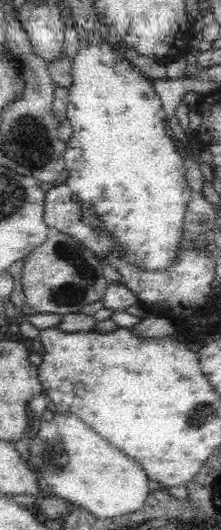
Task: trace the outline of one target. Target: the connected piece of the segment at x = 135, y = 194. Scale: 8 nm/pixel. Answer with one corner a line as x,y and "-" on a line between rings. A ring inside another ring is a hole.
93,35
91,39
83,41
79,51
77,51
77,57
73,59
73,85
69,87
68,90
68,106
67,106
67,117
71,121
71,126
73,126
73,135
70,141
66,144
66,151
64,154
64,168
67,171
67,180
59,185
53,186
46,192
44,203
43,203
43,219
49,227
55,227
57,231
63,232
64,234
70,235
72,238
80,241
102,262
108,263
109,257
113,255
116,251
121,252
122,260
128,261
135,268
139,269
149,269
151,272
163,271
167,268
171,268
173,261
177,259
177,252
179,251
179,246
184,238
186,238
187,232
184,229
184,215
187,204
192,201
193,190
187,182
187,177
185,175
185,169
183,169
183,161
177,153
176,146
172,141
171,134
166,133
166,123
167,118
165,112
162,108
162,103
160,97
153,90
153,86
149,85
150,80
145,79
141,75
139,69
131,67
129,61
125,61
121,57
119,51
113,51
111,43
103,41
103,35
-
83,209
93,209
97,213
101,225
99,227
91,227
86,225
81,220
81,211

